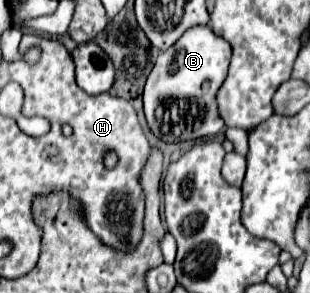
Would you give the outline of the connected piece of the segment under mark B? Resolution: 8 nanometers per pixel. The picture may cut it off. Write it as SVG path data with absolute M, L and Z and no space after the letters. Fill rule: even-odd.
M209 26L189 28L169 50L161 52L146 80L142 94L143 111L151 132L159 136L163 142L183 142L221 134L225 130L225 122L217 110L217 90L221 88L221 82L225 82L229 62L231 62L229 42L213 34ZM167 98L197 102L195 106L189 106L187 116L183 114L181 122L173 122L169 130L163 128L155 118L157 104Z

